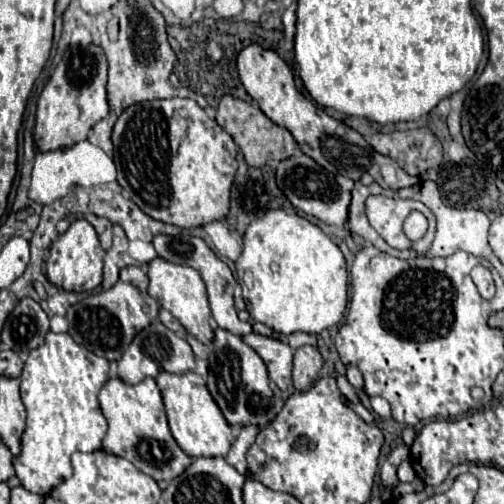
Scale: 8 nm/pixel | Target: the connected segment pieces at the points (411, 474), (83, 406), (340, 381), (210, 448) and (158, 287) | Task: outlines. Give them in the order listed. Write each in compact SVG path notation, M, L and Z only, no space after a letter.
M405 460L399 465L397 476L400 482L411 482L414 480L416 473L412 464L410 464L410 460Z
M48 332L44 346L28 354L20 376L20 394L28 418L22 434L22 452L14 462L16 476L26 490L46 496L62 480L72 476L70 456L74 452L102 448L108 424L102 416L98 394L108 380L108 360L76 344L70 334Z
M338 375L336 377L336 382L337 382L339 390L349 401L355 404L360 403L360 399L355 389L351 386L351 384L348 382L345 376Z
M160 372L156 376L156 384L164 398L172 436L176 438L180 448L184 448L184 452L188 452L192 458L200 458L200 456L222 456L224 458L236 438L224 414L220 412L218 404L210 396L206 380L198 376L196 372L186 372L186 374Z
M156 258L156 260L152 260L152 264L148 264L148 280L150 280L148 294L156 296L160 306L164 306L188 330L188 334L192 334L202 344L208 344L214 340L214 330L210 326L212 312L208 306L206 286L194 268Z

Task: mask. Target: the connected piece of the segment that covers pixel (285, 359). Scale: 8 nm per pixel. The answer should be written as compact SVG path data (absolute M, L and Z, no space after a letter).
M254 332L244 336L244 342L260 354L264 364L268 366L270 380L274 380L280 390L288 390L292 386L292 358L294 358L292 348L280 340L260 336Z

